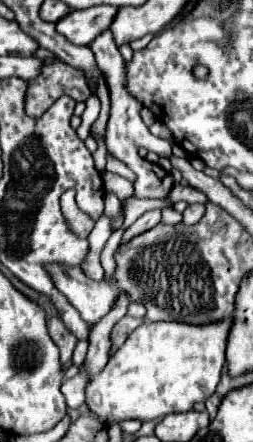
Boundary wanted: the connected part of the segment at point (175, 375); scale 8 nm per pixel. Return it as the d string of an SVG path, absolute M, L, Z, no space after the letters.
M231 318L223 320L223 324L207 324L207 328L175 322L151 322L135 328L125 344L113 352L107 366L89 380L85 388L85 404L105 424L115 424L131 418L147 422L159 420L173 412L191 410L193 404L205 402L219 384L221 368L225 362L227 328L231 328Z

